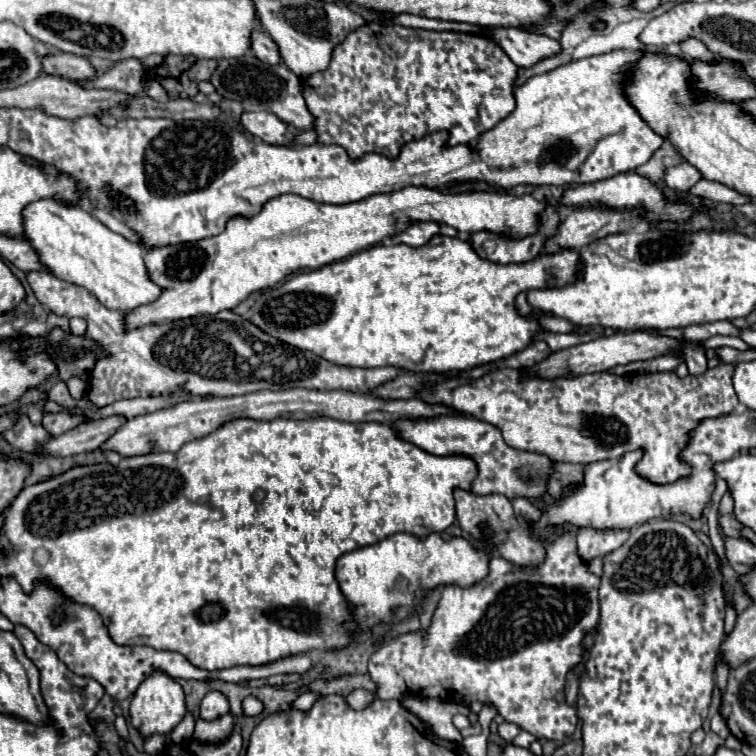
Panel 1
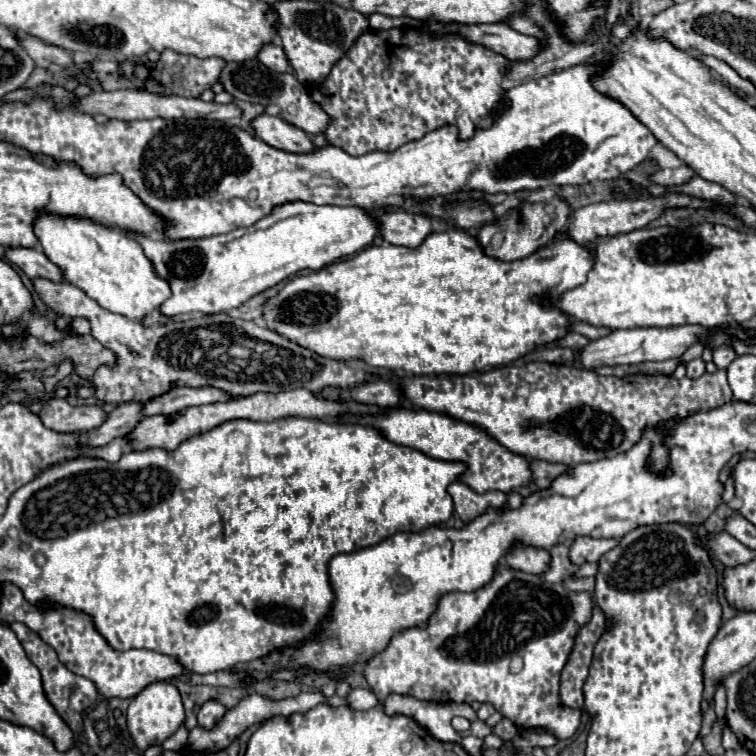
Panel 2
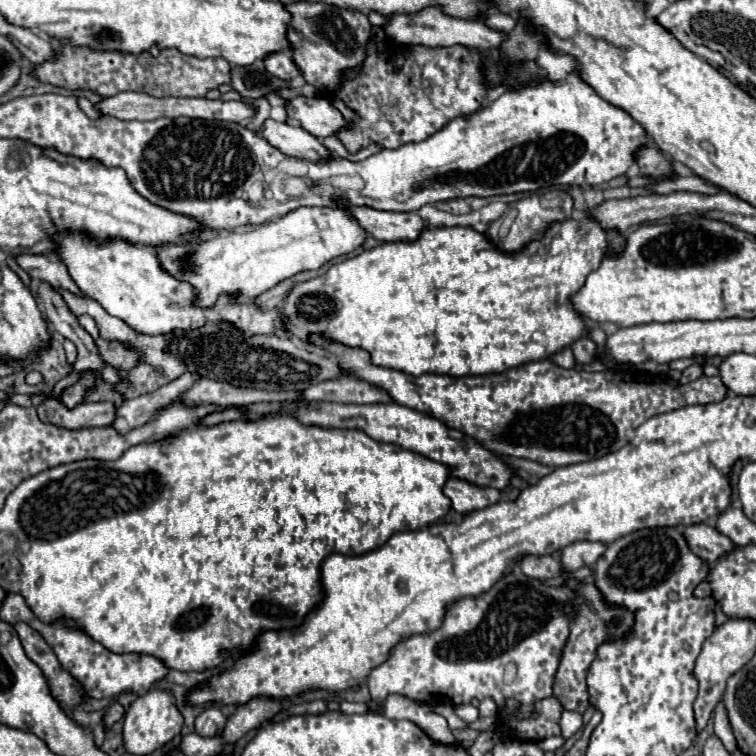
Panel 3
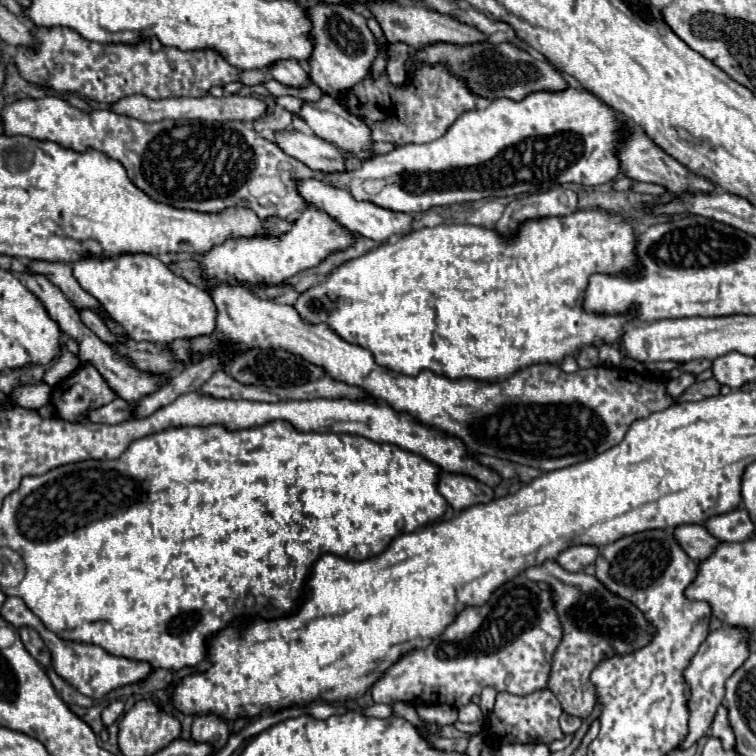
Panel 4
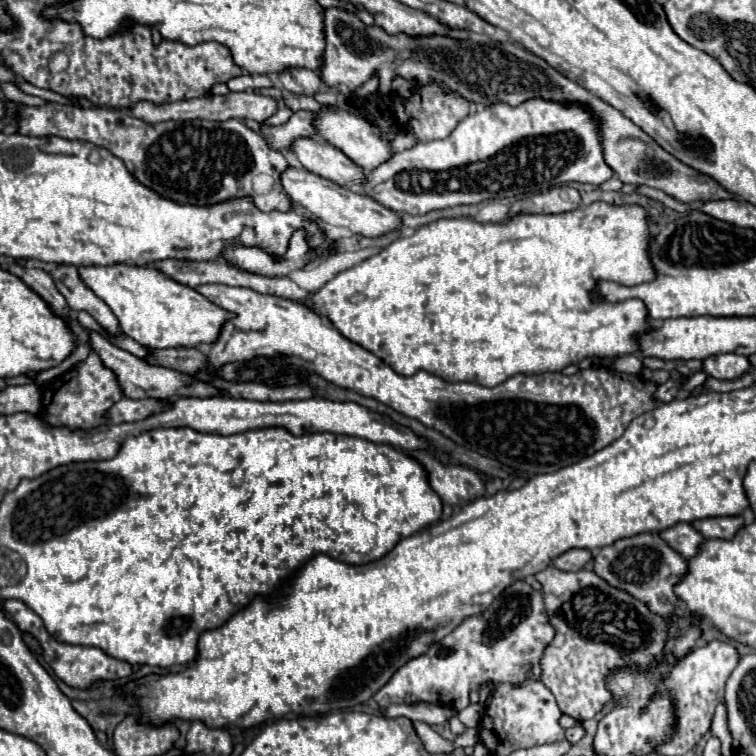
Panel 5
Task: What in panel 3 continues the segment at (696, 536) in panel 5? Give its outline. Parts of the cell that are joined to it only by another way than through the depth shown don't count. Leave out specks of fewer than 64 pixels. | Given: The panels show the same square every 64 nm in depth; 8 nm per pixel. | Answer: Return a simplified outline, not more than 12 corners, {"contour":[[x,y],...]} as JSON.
{"contour":[[708,524],[688,526],[690,550],[706,562],[736,550]]}

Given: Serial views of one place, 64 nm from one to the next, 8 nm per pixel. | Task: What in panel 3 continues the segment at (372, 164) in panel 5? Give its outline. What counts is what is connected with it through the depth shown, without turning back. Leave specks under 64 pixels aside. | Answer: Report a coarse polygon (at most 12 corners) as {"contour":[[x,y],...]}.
{"contour":[[320,96],[290,98],[288,118],[316,138],[346,126]]}

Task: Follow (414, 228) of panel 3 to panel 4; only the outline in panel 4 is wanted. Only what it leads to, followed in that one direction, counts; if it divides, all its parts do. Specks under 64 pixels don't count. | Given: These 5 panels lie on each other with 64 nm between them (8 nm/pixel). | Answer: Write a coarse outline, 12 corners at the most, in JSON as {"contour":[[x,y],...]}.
{"contour":[[318,180],[298,184],[312,206],[348,230],[386,242],[412,232],[410,214],[358,202]]}

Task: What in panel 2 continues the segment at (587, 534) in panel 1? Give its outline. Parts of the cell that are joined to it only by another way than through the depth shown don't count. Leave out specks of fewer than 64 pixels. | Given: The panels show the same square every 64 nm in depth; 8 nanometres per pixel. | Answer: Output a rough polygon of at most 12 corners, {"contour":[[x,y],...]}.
{"contour":[[578,536],[570,560],[596,562],[620,538]]}

